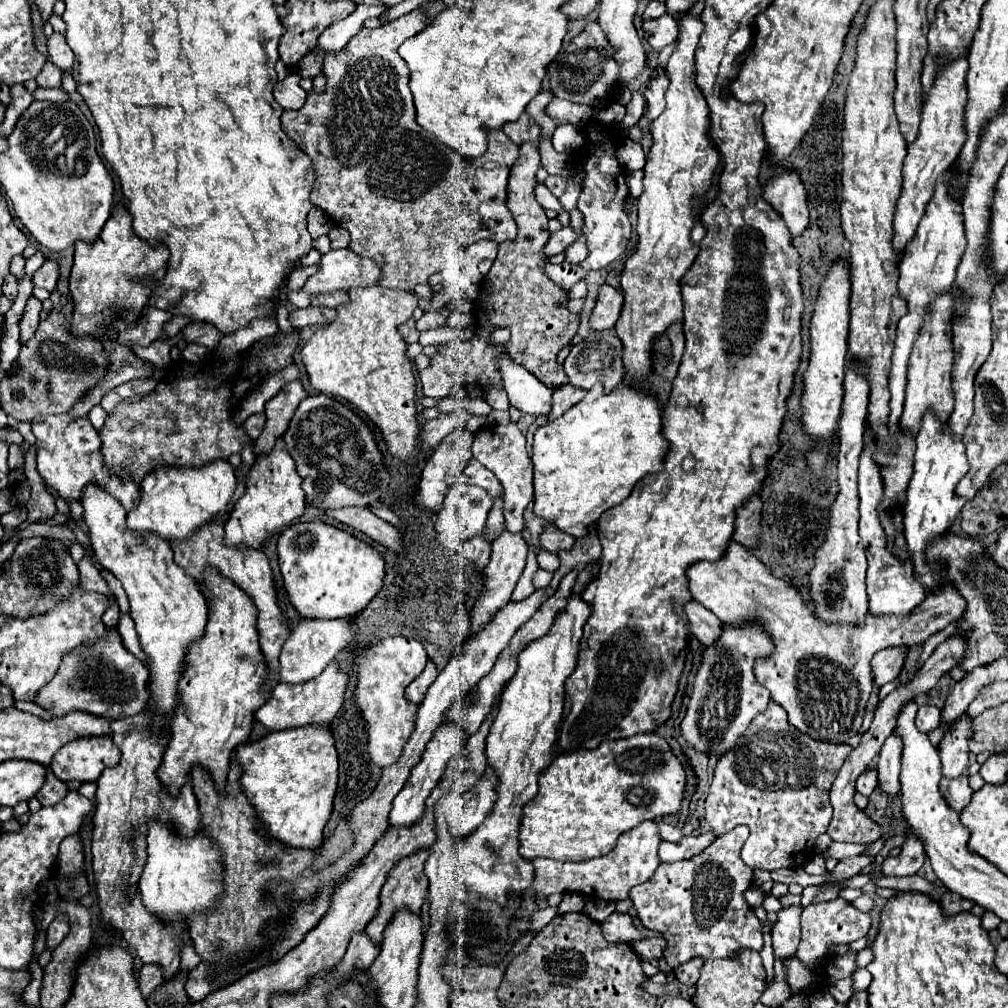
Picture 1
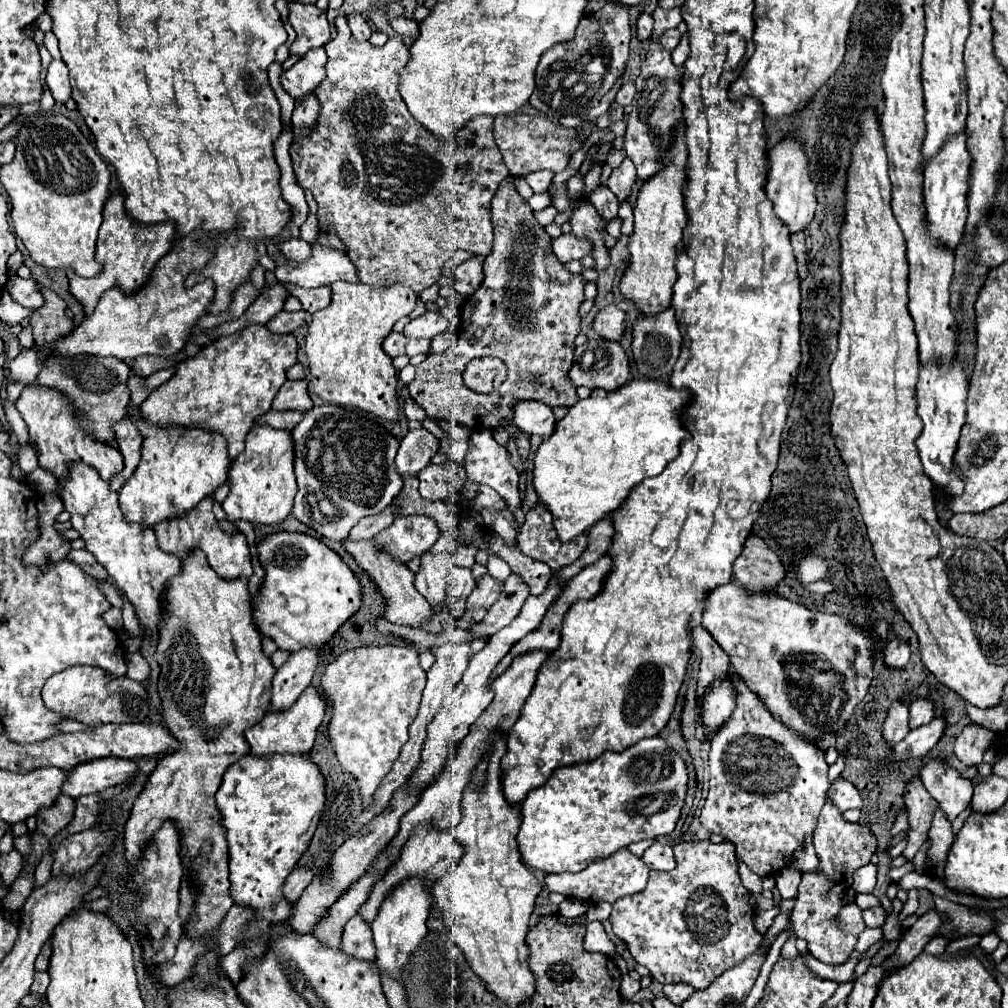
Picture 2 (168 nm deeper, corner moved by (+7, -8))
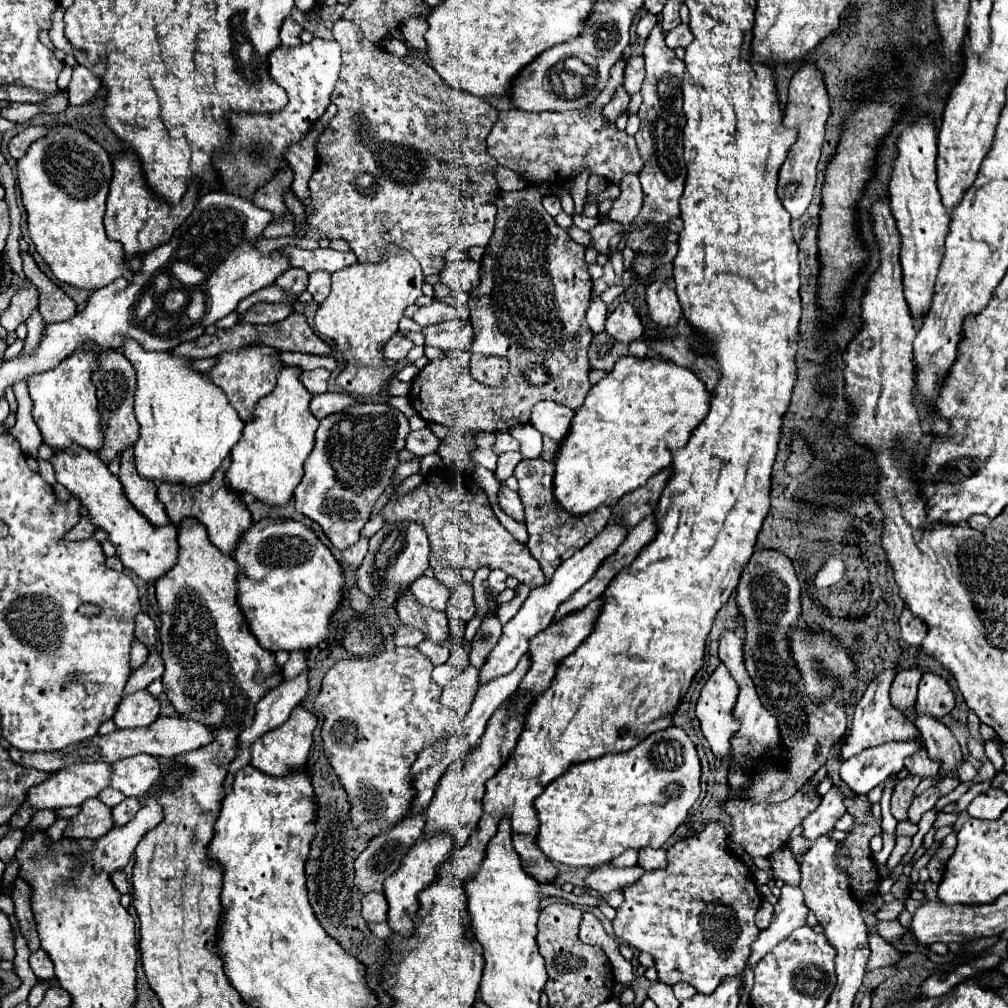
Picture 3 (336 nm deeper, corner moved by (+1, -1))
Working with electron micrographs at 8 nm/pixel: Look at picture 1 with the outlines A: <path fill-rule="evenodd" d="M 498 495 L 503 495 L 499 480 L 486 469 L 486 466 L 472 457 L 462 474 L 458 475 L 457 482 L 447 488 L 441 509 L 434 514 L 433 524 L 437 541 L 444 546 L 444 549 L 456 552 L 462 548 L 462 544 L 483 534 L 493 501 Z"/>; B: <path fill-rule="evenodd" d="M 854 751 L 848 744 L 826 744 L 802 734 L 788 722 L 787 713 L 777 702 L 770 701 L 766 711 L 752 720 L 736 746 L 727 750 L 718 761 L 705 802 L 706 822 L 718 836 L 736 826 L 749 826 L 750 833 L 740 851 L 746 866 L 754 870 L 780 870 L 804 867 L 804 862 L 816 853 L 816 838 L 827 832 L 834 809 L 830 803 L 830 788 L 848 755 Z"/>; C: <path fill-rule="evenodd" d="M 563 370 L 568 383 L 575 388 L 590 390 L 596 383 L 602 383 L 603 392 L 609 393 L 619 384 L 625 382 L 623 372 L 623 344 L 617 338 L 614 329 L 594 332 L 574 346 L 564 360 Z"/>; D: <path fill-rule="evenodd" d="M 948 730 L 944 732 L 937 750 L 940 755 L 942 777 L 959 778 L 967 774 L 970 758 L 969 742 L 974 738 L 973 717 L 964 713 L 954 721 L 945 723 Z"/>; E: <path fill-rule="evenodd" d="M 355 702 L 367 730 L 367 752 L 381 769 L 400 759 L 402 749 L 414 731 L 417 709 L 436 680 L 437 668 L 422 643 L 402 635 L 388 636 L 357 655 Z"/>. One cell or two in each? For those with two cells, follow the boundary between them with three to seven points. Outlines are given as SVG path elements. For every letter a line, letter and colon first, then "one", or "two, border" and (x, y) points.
A: two, border (457, 481), (479, 485), (493, 499)
B: one
C: one
D: one
E: two, border (428, 659), (419, 674), (404, 689), (404, 696), (411, 703), (418, 706)

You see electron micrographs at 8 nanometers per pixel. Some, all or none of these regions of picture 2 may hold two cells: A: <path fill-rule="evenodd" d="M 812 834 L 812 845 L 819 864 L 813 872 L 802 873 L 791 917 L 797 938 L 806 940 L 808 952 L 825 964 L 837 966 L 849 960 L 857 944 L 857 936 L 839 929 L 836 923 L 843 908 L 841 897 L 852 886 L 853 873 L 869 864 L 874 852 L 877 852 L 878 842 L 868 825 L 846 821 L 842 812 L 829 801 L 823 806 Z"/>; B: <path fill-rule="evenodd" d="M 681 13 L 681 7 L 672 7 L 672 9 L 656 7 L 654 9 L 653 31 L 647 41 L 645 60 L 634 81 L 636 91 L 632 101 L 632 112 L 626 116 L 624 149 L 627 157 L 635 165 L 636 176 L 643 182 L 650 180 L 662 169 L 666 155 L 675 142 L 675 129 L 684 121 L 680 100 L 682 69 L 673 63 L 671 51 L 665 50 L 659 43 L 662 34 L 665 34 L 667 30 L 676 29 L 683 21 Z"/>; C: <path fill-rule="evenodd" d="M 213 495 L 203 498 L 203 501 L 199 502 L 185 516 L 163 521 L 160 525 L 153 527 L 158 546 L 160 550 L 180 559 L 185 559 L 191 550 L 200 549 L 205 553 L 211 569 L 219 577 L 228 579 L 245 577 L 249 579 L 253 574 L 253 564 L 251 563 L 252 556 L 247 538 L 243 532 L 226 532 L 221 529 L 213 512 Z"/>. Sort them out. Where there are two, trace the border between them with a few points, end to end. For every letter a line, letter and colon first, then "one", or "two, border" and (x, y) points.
A: one
B: one
C: one

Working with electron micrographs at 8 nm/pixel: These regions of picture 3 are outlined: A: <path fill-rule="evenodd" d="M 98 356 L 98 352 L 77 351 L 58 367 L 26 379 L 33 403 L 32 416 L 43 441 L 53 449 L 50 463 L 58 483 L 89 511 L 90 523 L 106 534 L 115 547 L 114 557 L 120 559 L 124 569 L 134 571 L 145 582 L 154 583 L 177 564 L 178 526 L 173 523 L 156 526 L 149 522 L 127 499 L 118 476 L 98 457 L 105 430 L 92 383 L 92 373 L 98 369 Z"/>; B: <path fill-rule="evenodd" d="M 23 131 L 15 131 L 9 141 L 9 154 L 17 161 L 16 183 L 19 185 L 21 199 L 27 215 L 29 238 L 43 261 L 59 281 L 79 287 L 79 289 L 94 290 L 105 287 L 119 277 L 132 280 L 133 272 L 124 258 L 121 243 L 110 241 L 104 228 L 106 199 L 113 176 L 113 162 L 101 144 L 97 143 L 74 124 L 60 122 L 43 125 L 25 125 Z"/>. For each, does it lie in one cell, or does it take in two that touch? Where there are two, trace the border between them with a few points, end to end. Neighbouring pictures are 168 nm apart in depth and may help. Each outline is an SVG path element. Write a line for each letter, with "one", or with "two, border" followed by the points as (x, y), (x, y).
A: two, border (54, 452), (66, 449), (72, 443), (75, 443), (97, 453)
B: two, border (48, 126), (45, 133), (37, 138), (18, 160)

